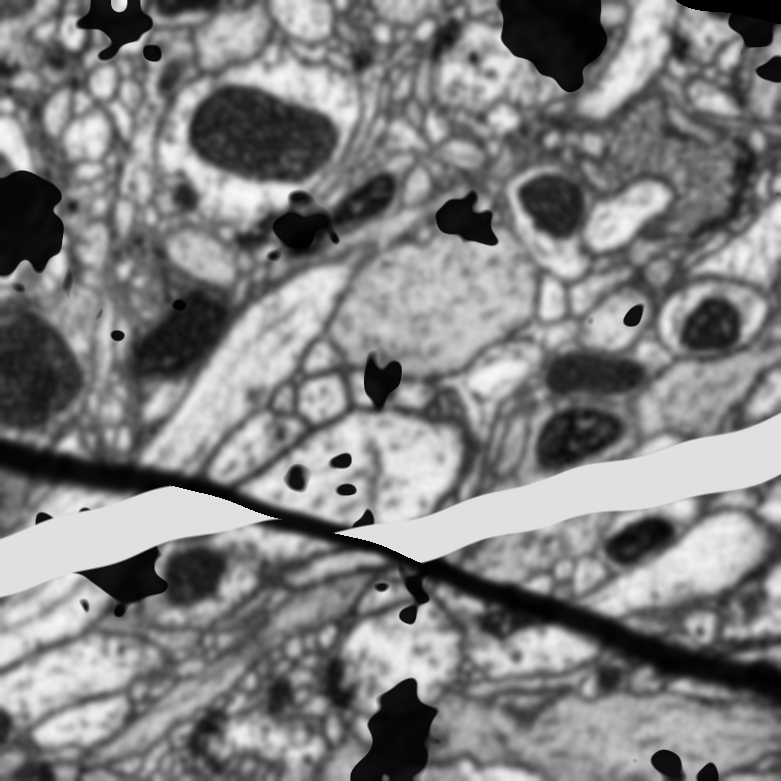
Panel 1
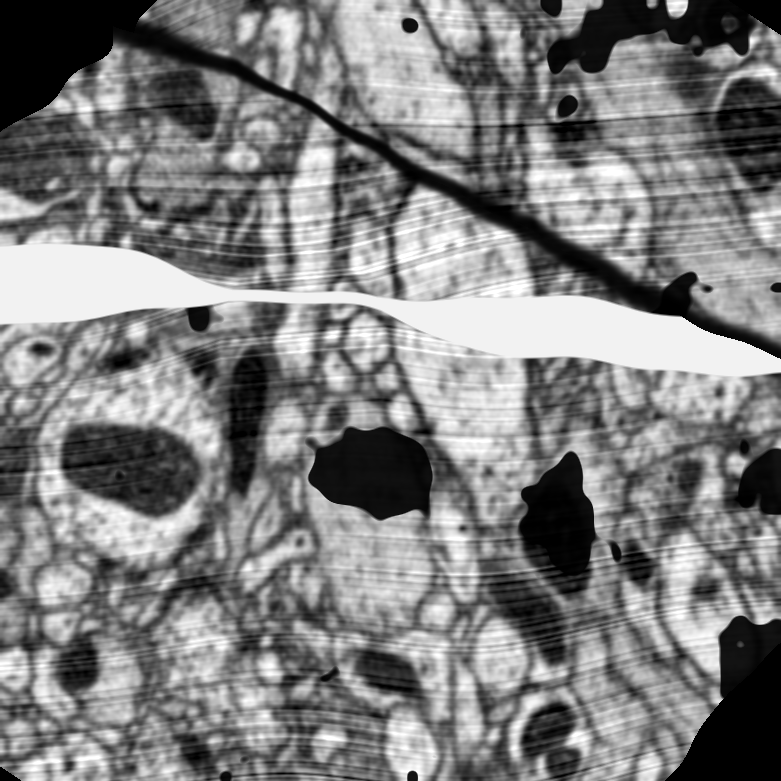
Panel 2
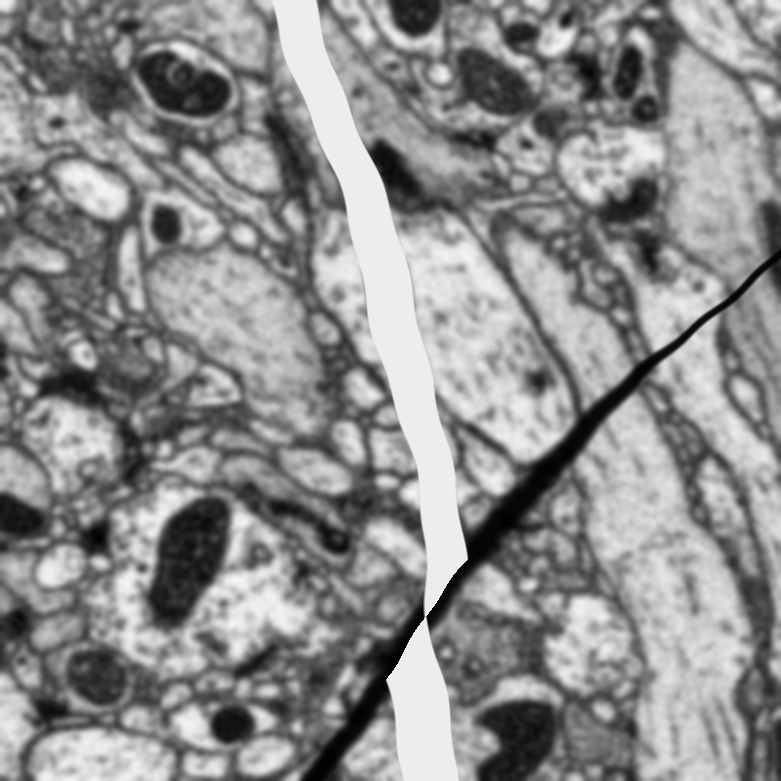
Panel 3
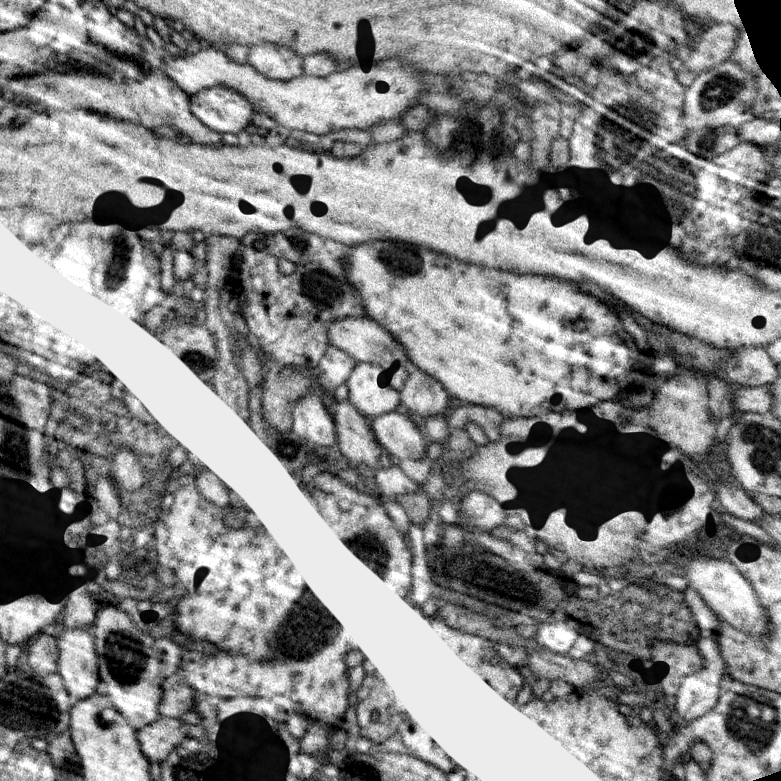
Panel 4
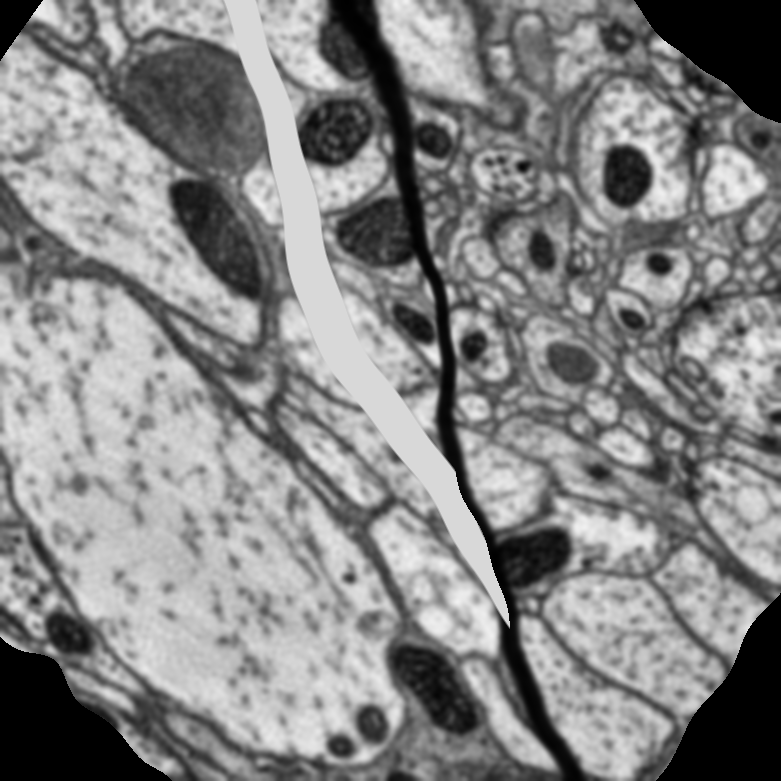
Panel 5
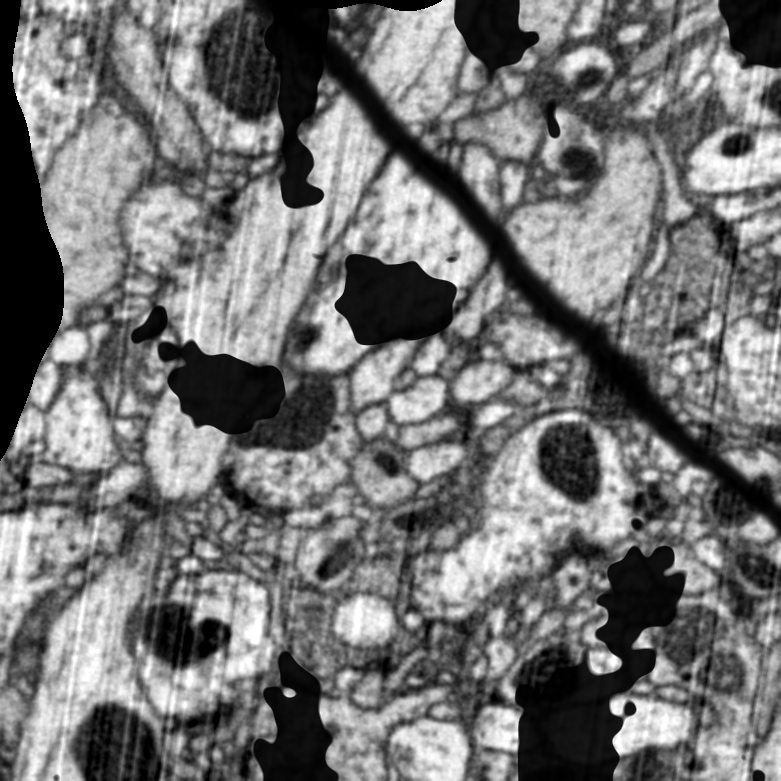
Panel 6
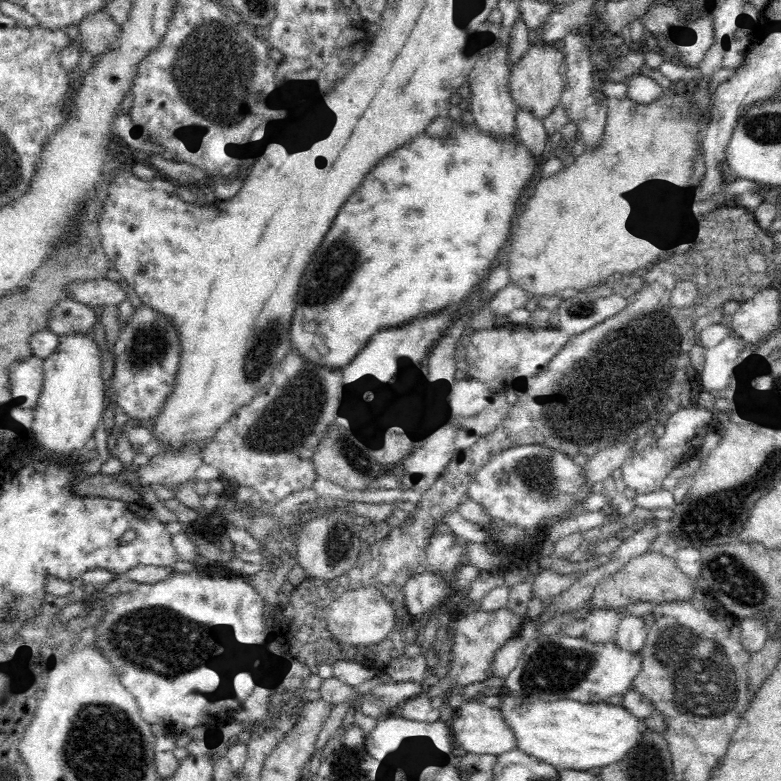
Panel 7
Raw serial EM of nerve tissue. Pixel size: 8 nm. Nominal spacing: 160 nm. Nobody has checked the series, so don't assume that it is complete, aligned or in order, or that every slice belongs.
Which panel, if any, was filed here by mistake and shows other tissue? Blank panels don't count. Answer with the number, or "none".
5

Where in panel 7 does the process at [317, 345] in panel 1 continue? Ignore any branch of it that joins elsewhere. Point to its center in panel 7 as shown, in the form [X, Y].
[468, 397]

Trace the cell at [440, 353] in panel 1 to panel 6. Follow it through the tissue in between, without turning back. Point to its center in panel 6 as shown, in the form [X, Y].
[557, 264]

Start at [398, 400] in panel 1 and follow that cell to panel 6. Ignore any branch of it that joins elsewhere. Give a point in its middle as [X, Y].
[431, 354]

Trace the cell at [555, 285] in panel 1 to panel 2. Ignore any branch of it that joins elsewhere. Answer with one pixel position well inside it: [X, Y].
[437, 611]

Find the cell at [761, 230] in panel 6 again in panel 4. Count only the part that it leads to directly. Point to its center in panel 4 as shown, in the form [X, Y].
[678, 660]

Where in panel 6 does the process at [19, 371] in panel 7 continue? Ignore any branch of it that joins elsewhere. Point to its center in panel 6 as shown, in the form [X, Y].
[47, 378]

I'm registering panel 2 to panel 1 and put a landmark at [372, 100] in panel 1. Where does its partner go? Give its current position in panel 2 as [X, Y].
[162, 571]

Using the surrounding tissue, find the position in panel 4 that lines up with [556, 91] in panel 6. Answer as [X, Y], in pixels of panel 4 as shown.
[759, 447]

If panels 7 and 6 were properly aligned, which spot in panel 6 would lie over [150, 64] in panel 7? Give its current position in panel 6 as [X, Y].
[169, 43]

